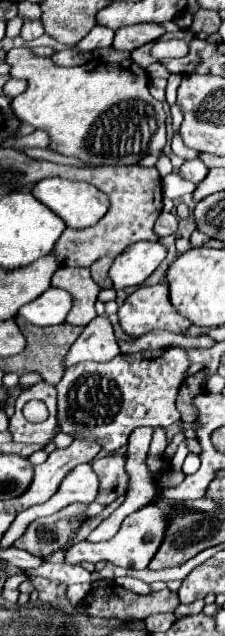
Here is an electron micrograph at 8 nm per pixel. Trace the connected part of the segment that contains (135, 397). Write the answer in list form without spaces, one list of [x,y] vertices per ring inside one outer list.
[[[179,347],[121,353],[109,363],[77,363],[65,371],[57,385],[61,431],[95,439],[105,451],[113,453],[127,443],[137,427],[169,427],[181,419],[175,399],[189,367],[191,361]]]

